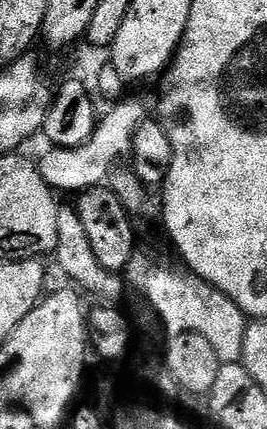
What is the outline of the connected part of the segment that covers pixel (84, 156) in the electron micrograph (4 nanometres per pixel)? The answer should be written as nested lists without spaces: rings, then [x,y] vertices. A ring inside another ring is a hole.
[[[128,99],[117,102],[104,117],[99,120],[91,140],[86,144],[74,148],[51,148],[43,159],[39,160],[39,167],[43,178],[54,191],[74,191],[81,193],[87,189],[99,188],[110,178],[122,159],[127,160],[132,154],[133,136],[137,128],[147,120],[145,105],[138,99]]]

